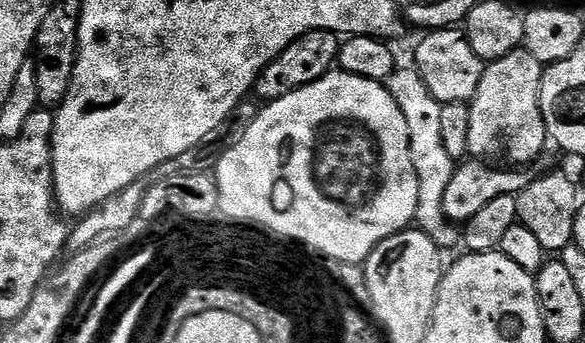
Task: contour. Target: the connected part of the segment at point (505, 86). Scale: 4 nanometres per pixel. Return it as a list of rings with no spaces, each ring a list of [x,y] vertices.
[[[519,48],[508,52],[503,58],[497,58],[494,62],[489,63],[482,71],[482,79],[480,80],[480,88],[476,88],[474,97],[470,99],[468,105],[470,107],[470,123],[468,124],[468,148],[470,149],[469,157],[479,162],[487,164],[501,164],[506,168],[526,168],[529,162],[534,162],[542,154],[542,149],[548,146],[548,135],[546,125],[544,124],[544,116],[540,108],[540,84],[542,83],[542,71],[544,63],[536,60],[536,56],[532,56],[532,52],[528,52],[524,48]]]

